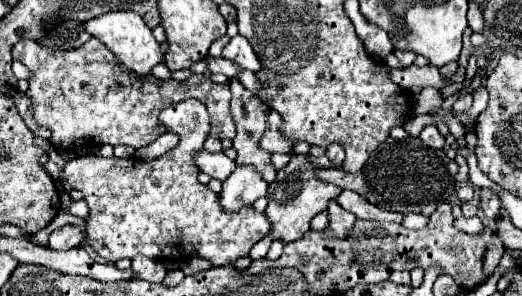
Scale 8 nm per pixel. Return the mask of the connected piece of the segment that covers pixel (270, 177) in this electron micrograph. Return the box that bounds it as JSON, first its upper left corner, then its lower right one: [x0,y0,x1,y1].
[230,79,276,183]

